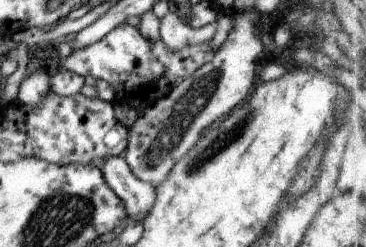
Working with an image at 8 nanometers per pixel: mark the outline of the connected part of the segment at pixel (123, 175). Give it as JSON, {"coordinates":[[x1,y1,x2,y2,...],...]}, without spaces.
{"coordinates":[[122,156,106,159,101,171,104,181,124,203,126,215,131,220,144,223,146,215,150,213,156,201,155,187,150,183,146,184,135,173,132,173]]}

